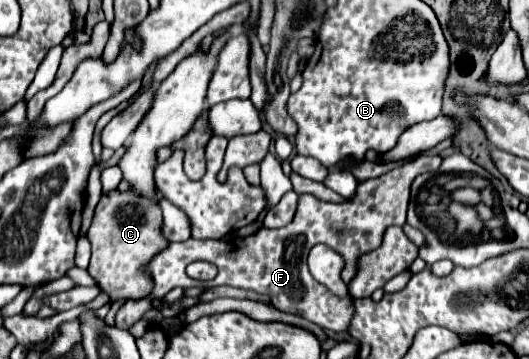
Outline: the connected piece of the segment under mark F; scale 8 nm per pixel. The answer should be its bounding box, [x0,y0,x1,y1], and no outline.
[115,157,441,331]

